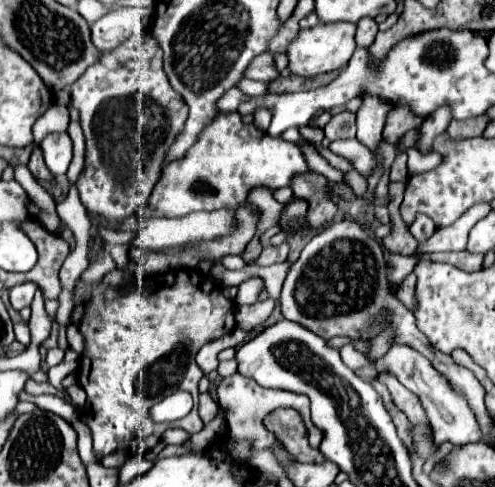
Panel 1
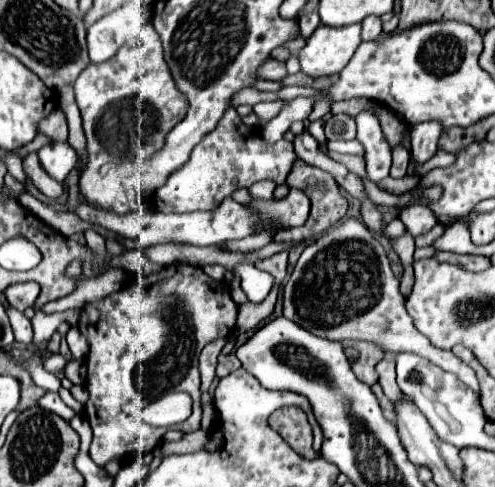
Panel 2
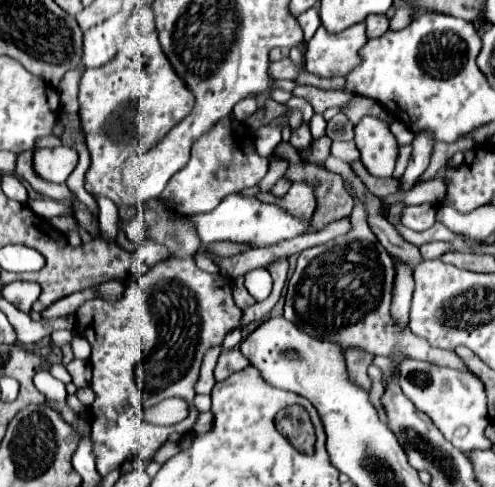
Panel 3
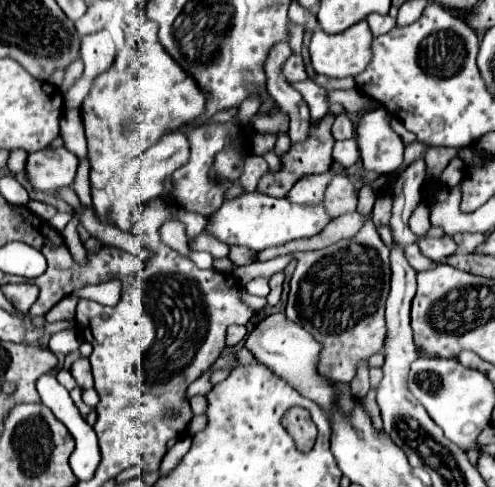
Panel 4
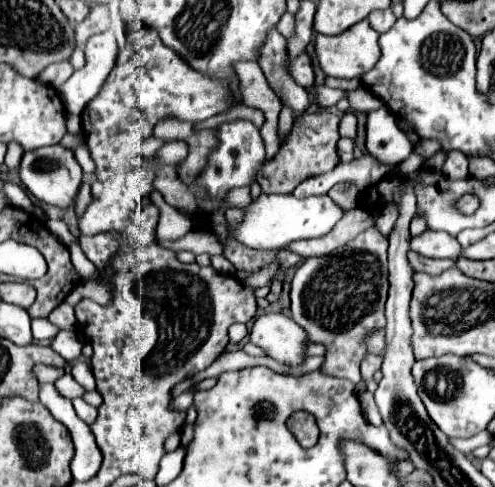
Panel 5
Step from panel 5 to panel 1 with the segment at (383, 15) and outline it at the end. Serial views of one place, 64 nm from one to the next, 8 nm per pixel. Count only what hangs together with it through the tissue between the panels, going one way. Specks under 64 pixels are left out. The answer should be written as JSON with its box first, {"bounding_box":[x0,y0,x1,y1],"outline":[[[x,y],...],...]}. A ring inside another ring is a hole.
{"bounding_box":[356,18,378,46],"outline":[[[364,18],[356,22],[356,46],[370,46],[372,40],[378,34],[378,24],[374,22],[374,18]]]}

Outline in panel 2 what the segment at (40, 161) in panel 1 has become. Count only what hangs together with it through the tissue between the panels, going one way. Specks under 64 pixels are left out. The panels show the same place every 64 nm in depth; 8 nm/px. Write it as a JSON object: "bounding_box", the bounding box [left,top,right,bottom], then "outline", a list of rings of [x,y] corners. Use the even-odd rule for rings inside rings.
{"bounding_box":[22,152,64,198],"outline":[[[32,152],[30,156],[26,156],[22,164],[24,164],[24,170],[26,170],[28,178],[32,180],[32,184],[34,184],[40,192],[44,192],[48,198],[58,198],[58,196],[64,192],[62,184],[56,182],[54,178],[50,178],[48,172],[40,166],[40,160],[38,160],[38,154],[36,154],[36,152]]]}

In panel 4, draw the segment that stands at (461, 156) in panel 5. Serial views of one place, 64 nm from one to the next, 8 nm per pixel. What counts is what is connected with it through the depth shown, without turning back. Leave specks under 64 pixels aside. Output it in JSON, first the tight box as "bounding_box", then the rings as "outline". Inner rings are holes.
{"bounding_box":[440,158,464,188],"outline":[[[452,158],[452,160],[450,160],[450,164],[446,166],[446,170],[442,172],[440,182],[442,182],[444,186],[452,188],[452,186],[456,186],[456,184],[462,180],[462,176],[464,176],[464,164],[462,164],[462,160]]]}

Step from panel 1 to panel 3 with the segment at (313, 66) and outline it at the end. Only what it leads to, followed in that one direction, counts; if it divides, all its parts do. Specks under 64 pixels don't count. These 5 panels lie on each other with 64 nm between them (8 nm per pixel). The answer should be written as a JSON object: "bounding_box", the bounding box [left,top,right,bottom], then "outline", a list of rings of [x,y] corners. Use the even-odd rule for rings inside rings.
{"bounding_box":[304,22,366,76],"outline":[[[364,22],[346,28],[340,34],[330,34],[324,26],[306,44],[304,68],[316,76],[344,76],[358,64],[358,50],[366,44]]]}

